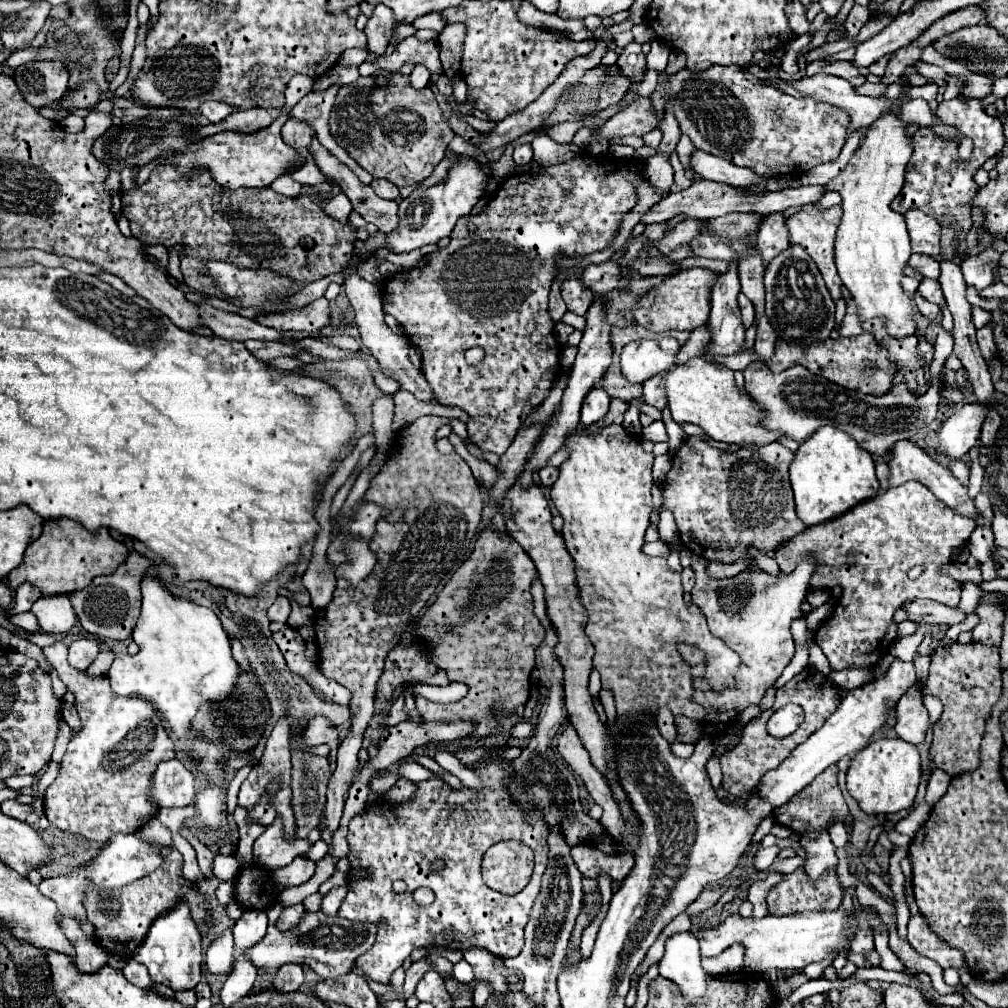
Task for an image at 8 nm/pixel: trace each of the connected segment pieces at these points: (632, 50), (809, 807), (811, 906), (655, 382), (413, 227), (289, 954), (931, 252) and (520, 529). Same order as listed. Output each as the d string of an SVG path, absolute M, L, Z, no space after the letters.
M630 42L622 54L618 56L618 68L622 68L622 72L626 72L630 76L630 80L642 80L644 72L646 72L646 56L642 54L640 44Z
M830 766L826 768L818 780L814 780L810 786L806 786L804 790L800 790L790 802L774 808L774 820L790 830L794 830L798 836L806 836L810 840L818 838L822 832L828 832L828 828L834 824L834 822L842 822L846 820L846 816L850 814L848 812L848 806L846 806L846 800L838 788L838 782L836 782L836 774L838 774L838 766Z
M832 868L818 882L810 882L804 870L786 874L782 882L768 894L768 912L774 916L788 916L806 910L836 910L840 906L844 888L838 884Z
M662 374L644 382L644 402L652 404L658 410L666 408L666 396L662 392Z
M460 158L452 166L452 170L448 172L448 178L444 182L440 182L438 186L426 188L426 190L422 190L422 188L414 190L408 198L400 200L400 208L398 208L400 224L396 230L386 234L384 246L388 250L392 250L394 254L402 254L402 252L418 250L428 244L436 244L440 238L450 236L456 220L464 214L470 214L470 210L482 196L486 178L488 176L480 170L480 164L476 160Z
M274 902L266 908L269 926L266 936L246 950L246 956L256 968L274 968L278 970L284 964L298 962L308 964L320 978L334 978L348 974L354 966L354 960L374 944L374 934L378 924L354 924L340 916L324 916L322 912L304 912L298 926L292 930L278 930L275 923L281 913L281 904Z
M908 210L904 214L908 232L910 232L910 242L912 242L912 252L922 252L928 256L938 256L940 254L940 224L936 218L924 214L922 210Z
M514 484L508 492L510 508L502 508L504 514L514 512L514 518L506 518L506 530L510 536L526 550L526 554L534 560L540 582L546 590L546 606L548 606L548 618L552 620L560 642L556 644L556 656L564 668L564 704L568 710L568 722L576 728L584 748L590 754L592 766L606 774L608 768L608 756L606 750L610 748L610 738L604 730L604 726L598 720L598 714L594 710L594 702L588 694L588 676L592 670L592 656L594 648L584 632L586 624L586 610L578 598L576 588L576 576L574 576L574 560L568 554L562 536L552 528L550 520L550 508L544 498L544 494L538 490L538 486L530 488L530 492L518 492L518 484Z

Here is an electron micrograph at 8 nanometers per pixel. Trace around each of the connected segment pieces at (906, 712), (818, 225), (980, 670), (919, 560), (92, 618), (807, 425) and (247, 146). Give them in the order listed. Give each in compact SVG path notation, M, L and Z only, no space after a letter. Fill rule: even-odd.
M918 684L912 686L902 700L896 704L896 734L902 740L910 740L920 746L926 740L926 732L930 730L930 716L921 701L921 689Z
M806 204L794 216L790 216L786 220L786 228L788 228L788 234L790 234L790 244L802 246L810 254L810 258L816 262L816 266L818 266L834 302L838 302L842 298L842 282L840 282L840 276L838 276L836 264L834 264L834 238L836 238L836 228L840 224L840 218L842 218L842 208L840 206L820 208L818 204Z
M954 642L952 646L938 648L932 654L926 688L944 704L940 722L934 724L934 744L930 744L930 758L934 766L942 768L950 776L976 770L980 766L980 742L986 732L986 722L990 718L992 706L1002 696L998 648L990 648L978 642Z
M906 482L898 488L888 488L880 496L866 500L858 504L856 508L848 510L846 514L832 518L824 524L816 524L794 536L784 544L784 548L776 554L778 566L788 572L796 562L802 552L814 552L818 556L816 572L812 576L812 588L832 588L840 586L842 596L840 602L826 624L822 624L816 630L816 644L820 650L826 654L830 666L834 670L850 668L850 666L874 666L890 648L890 642L896 640L896 622L894 622L894 612L904 604L914 598L930 598L936 602L942 602L946 606L958 606L960 602L960 582L950 578L948 574L942 574L944 566L950 566L954 562L954 550L962 548L972 530L974 522L958 516L956 512L950 512L938 500L932 496L932 492L920 484L920 482ZM914 566L922 566L922 574L916 580L908 578L908 570Z
M132 552L128 556L128 560L122 566L118 566L118 570L114 574L98 576L90 582L90 586L82 588L82 592L74 592L74 596L70 596L70 600L72 600L72 606L78 614L78 620L84 626L84 630L98 634L98 636L114 638L114 640L130 638L132 628L134 628L138 614L140 614L142 574L150 564L152 562L148 558Z
M792 366L780 374L772 374L766 370L746 370L746 392L762 410L762 426L768 430L780 430L784 436L794 438L798 442L806 440L810 432L820 426L836 426L860 444L870 454L888 454L890 444L900 438L912 438L926 426L936 420L938 404L940 404L940 384L932 382L924 396L914 398L904 382L894 386L892 392L884 396L870 396L856 390L842 388L822 376L814 376L802 366Z
M296 74L288 82L286 104L282 108L282 114L268 128L246 136L242 136L240 132L218 132L214 136L208 136L198 148L190 148L190 152L178 152L178 156L168 156L168 164L176 166L182 174L192 174L192 172L198 172L200 168L206 168L210 170L210 174L218 184L232 190L242 186L248 186L248 188L270 186L276 178L296 170L304 162L304 156L300 156L296 150L292 150L282 142L281 128L288 120L294 104L312 90L312 82L314 80L304 74Z

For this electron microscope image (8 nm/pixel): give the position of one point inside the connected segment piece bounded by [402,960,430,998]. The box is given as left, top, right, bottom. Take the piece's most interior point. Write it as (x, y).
(416, 971)

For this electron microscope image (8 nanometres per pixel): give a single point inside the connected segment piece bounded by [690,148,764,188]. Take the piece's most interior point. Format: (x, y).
(711, 167)

